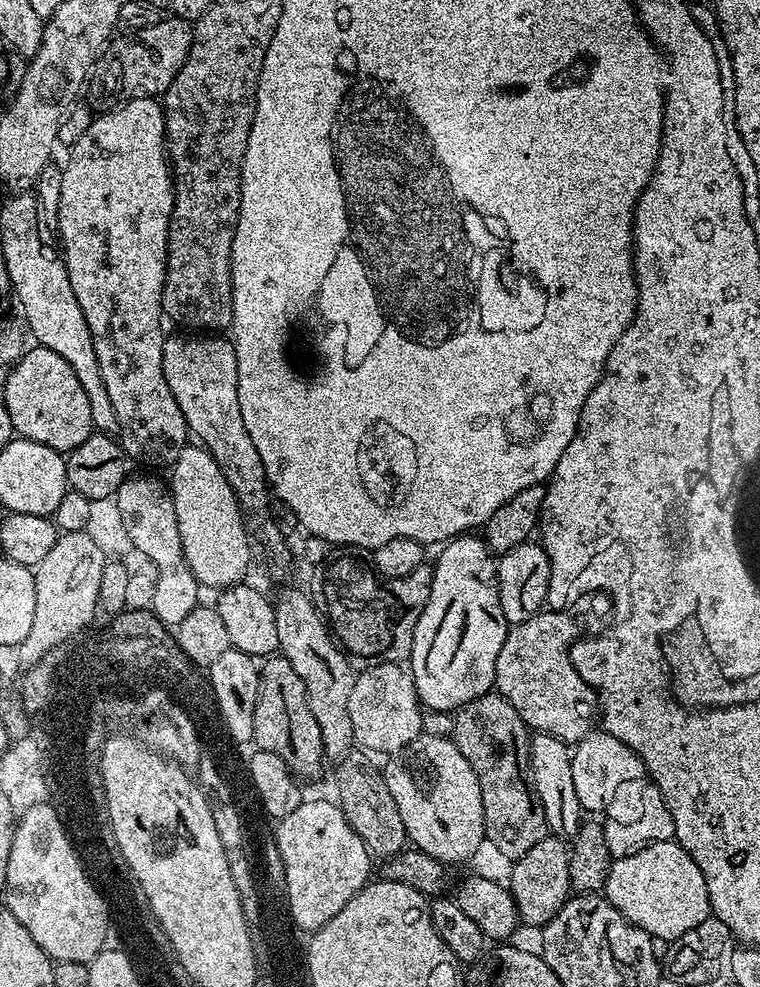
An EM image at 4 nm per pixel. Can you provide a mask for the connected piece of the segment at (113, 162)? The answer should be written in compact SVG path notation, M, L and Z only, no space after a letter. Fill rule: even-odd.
M143 96L137 100L123 101L119 106L112 106L109 112L104 112L93 119L90 130L86 130L86 134L82 134L82 138L78 138L78 142L74 142L72 148L67 153L68 161L63 161L62 167L62 195L58 197L58 218L54 225L55 231L60 231L60 244L64 247L62 257L66 270L69 272L70 286L73 287L74 295L78 298L78 306L82 306L82 314L86 317L86 326L90 326L90 334L94 338L94 354L98 354L98 366L102 370L102 382L106 386L106 394L110 394L110 402L114 405L114 414L118 414L118 426L120 427L119 442L124 447L124 453L127 454L129 461L140 464L149 464L152 468L164 468L176 463L178 454L182 454L182 450L189 443L190 433L186 418L182 418L182 410L178 410L178 402L174 402L174 394L170 394L170 385L166 382L166 374L162 370L162 346L166 339L166 331L164 332L165 315L162 306L162 294L164 293L164 283L166 282L166 262L168 261L168 231L170 230L170 222L172 221L172 211L174 210L174 202L176 201L176 190L172 183L172 166L168 163L168 149L164 142L164 105L159 99Z

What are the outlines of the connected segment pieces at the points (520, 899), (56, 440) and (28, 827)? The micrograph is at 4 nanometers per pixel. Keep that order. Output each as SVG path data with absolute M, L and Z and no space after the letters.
M549 834L531 850L526 850L526 854L522 854L511 865L512 877L506 880L506 887L516 903L521 925L546 925L569 900L572 888L569 851L569 845L561 837Z
M29 347L10 370L2 392L2 402L10 414L12 431L17 437L42 442L42 446L50 446L55 452L67 454L93 435L86 390L82 390L74 370L70 370L70 363L54 350Z
M48 802L32 805L21 811L16 821L16 833L10 846L10 866L6 870L6 886L2 902L30 930L30 938L42 946L48 959L55 962L82 962L88 965L108 944L107 928L110 923L109 903L105 893L94 883L85 861L67 837L59 814Z

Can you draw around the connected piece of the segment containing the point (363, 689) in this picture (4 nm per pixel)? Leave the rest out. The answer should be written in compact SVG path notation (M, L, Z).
M381 662L365 667L365 669L364 673L361 671L357 675L354 690L350 690L350 722L352 723L353 741L361 749L372 754L375 754L375 752L384 752L383 754L398 753L406 745L415 742L424 731L422 726L424 712L416 693L414 678L411 671L399 663L386 664Z

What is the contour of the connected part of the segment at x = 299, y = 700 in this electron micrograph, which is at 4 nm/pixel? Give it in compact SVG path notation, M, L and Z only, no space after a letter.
M273 654L259 665L260 685L258 698L254 706L255 747L262 752L273 752L288 764L297 777L316 776L320 772L320 763L326 757L322 746L322 730L318 730L318 722L306 702L306 686L302 686L302 678L294 671L294 666L282 655Z

